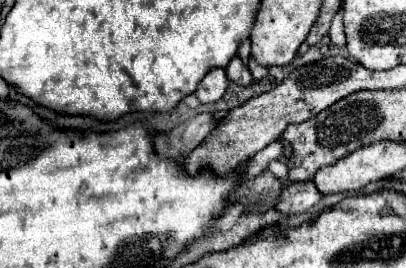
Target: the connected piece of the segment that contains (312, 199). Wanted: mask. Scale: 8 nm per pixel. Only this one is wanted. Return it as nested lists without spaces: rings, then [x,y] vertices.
[[[296,182],[292,186],[286,186],[276,202],[276,210],[282,212],[284,216],[292,216],[292,214],[302,214],[308,208],[312,208],[314,204],[318,204],[324,196],[320,196],[320,192],[316,190],[314,182]]]

